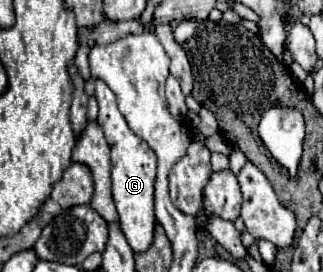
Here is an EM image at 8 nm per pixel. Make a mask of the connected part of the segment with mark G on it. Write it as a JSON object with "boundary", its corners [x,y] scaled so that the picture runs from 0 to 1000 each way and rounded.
{"boundary":[[[300,294],[294,360],[307,375],[307,426],[300,456],[319,471],[325,507],[344,544],[344,676],[350,676],[350,743],[368,779],[375,846],[412,912],[412,926],[461,919],[480,860],[480,647],[486,647],[486,581],[480,559],[443,522],[387,449],[381,419],[362,397],[356,346],[337,331],[337,316],[319,294]]]}

